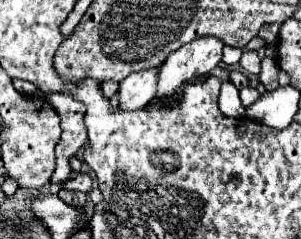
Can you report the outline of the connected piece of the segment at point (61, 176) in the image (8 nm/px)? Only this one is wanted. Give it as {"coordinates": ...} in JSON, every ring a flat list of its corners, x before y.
{"coordinates":[[51,94,47,96,51,106,55,106,57,114,61,116,63,134,57,144,57,168,51,176,51,184,65,184,69,176,73,174,73,168,69,166,69,160,77,156,77,152,87,142,87,132,83,124,83,104,73,102,73,98,67,98,67,94]]}

